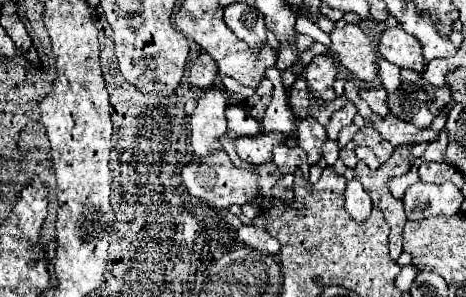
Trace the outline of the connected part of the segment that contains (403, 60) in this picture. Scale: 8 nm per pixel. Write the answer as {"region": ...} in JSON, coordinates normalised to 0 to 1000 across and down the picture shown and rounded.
{"region":[[[856,88],[830,94],[822,108],[813,135],[813,182],[856,229],[882,229],[891,242],[903,242],[912,229],[899,135],[865,108]]]}

